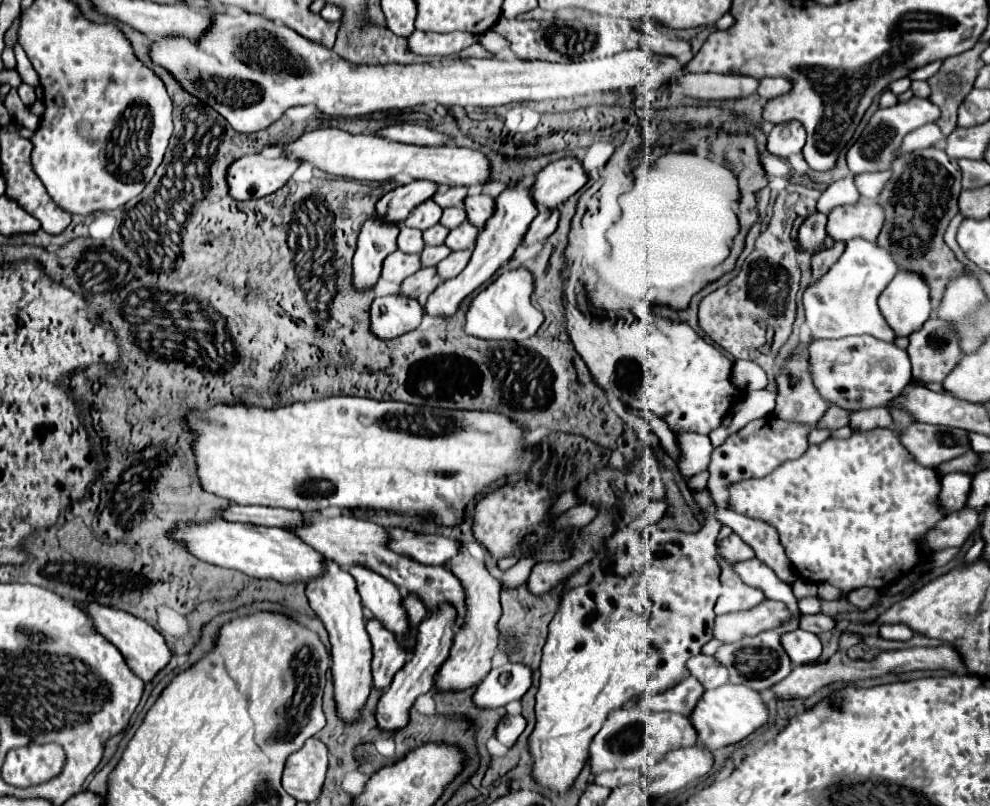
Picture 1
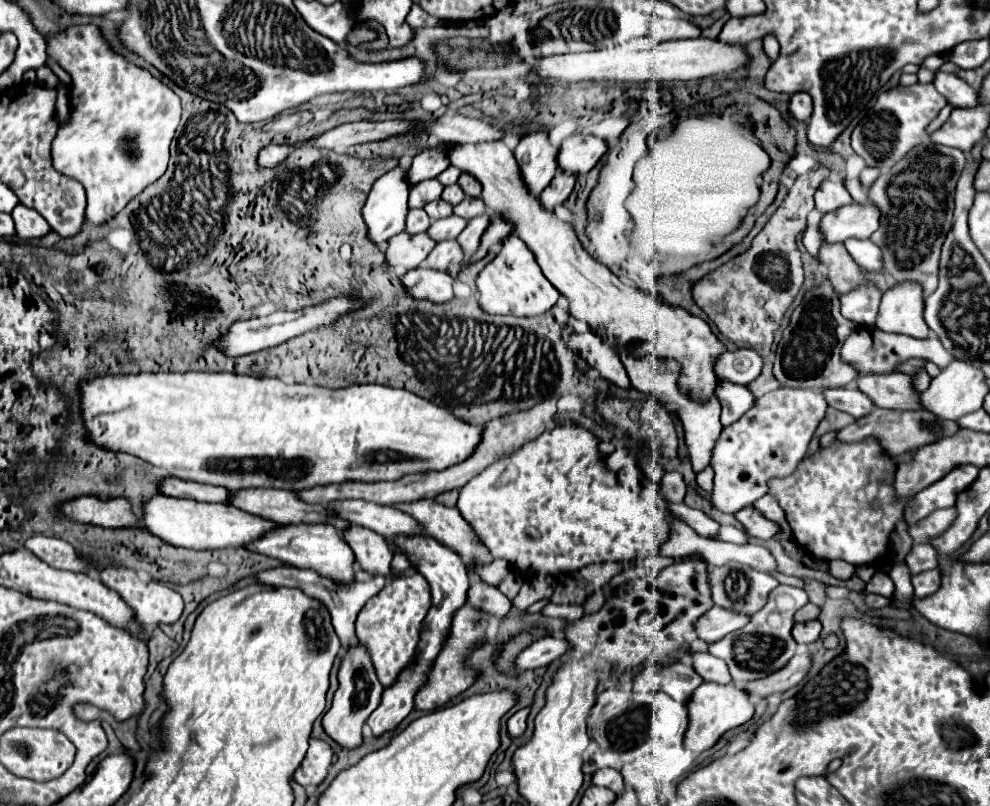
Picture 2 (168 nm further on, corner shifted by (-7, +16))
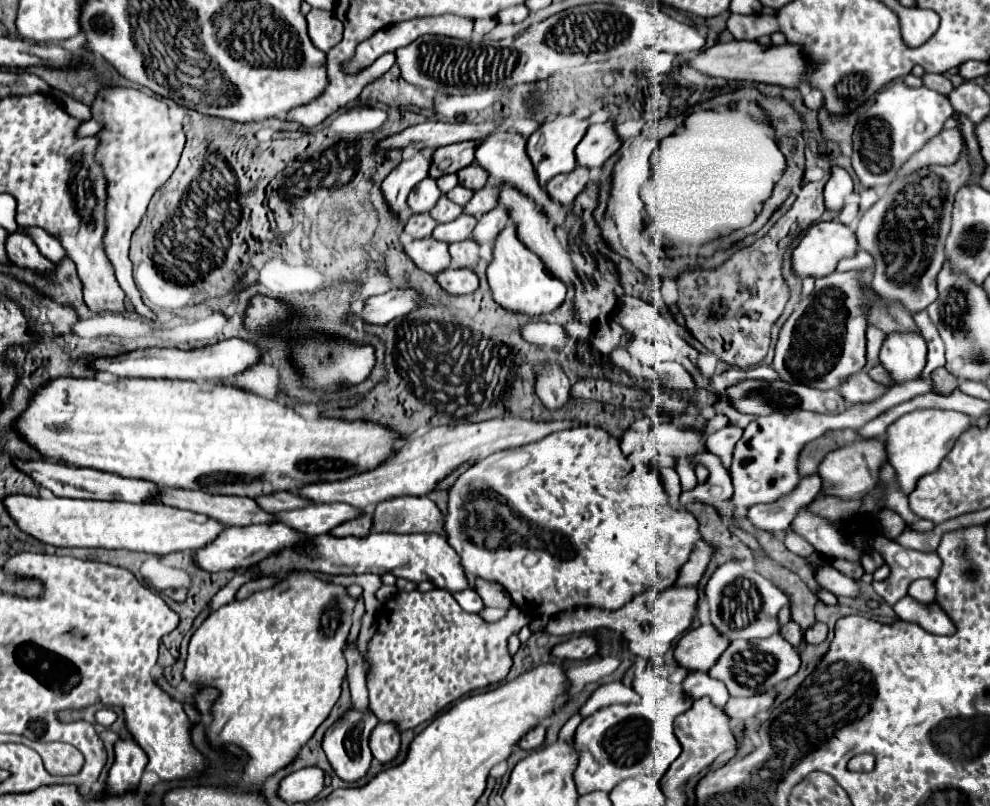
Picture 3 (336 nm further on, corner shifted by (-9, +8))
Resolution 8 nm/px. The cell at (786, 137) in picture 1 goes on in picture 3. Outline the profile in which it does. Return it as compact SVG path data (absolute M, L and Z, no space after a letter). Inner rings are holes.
M810 88L804 92L804 104L810 108L810 110L818 110L822 106L822 92L816 90L816 88Z

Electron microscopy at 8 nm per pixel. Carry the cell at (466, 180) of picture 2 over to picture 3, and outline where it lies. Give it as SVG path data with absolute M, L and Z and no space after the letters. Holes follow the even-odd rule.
M470 164L470 166L462 168L462 170L458 170L456 176L458 176L462 186L466 186L466 188L470 188L474 192L488 182L488 172L478 164Z

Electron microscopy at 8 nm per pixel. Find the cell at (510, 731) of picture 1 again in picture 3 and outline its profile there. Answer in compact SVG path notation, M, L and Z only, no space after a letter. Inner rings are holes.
M538 726L538 728L534 728L532 732L528 732L522 740L520 740L520 748L522 750L536 750L536 748L540 748L542 744L544 744L544 738L546 738L546 726Z

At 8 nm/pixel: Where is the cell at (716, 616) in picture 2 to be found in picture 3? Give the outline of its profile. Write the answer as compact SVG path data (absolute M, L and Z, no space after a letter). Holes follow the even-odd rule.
M702 624L678 640L674 648L674 660L688 672L708 672L722 656L726 646L728 640L722 640L722 636L714 632L712 624Z

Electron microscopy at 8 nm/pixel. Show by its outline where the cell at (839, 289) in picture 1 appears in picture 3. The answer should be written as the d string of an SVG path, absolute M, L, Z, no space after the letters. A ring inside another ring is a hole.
M856 250L856 254L852 258L842 258L842 262L838 262L836 270L862 270L872 266L872 256L864 250Z

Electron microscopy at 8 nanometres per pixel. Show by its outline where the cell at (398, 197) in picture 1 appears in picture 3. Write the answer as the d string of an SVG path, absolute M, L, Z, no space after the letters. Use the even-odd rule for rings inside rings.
M470 140L470 142L450 144L446 148L436 148L434 156L432 156L430 176L432 178L440 178L444 174L458 172L460 168L472 164L478 144L480 144L480 140Z

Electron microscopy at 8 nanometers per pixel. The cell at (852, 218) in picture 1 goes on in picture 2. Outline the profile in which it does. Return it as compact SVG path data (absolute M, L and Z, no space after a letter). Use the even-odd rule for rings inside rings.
M846 204L822 216L820 228L826 236L824 242L844 242L848 236L870 238L880 226L880 208L876 204Z

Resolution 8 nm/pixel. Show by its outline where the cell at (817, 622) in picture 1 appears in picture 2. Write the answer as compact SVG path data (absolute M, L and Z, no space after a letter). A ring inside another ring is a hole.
M806 604L806 606L802 606L802 608L796 612L794 620L796 620L796 622L804 622L804 620L816 620L818 616L820 616L820 608L818 608L816 604Z

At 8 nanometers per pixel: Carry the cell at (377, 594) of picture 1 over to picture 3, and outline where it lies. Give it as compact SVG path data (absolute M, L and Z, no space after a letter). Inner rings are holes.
M364 512L360 518L352 518L346 524L338 524L330 530L330 534L342 538L342 536L366 536L372 528L372 514Z

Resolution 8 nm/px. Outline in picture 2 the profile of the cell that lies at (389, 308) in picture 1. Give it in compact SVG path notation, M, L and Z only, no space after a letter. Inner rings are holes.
M414 268L400 278L402 286L414 300L428 300L434 304L448 302L452 294L454 278L448 272L438 272L430 268Z

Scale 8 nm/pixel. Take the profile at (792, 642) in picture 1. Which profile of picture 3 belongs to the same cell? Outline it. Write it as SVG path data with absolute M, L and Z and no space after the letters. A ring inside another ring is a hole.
M816 622L816 624L812 624L812 626L806 630L804 640L806 640L808 644L820 644L820 642L826 640L826 634L828 634L828 626L822 624L822 622Z

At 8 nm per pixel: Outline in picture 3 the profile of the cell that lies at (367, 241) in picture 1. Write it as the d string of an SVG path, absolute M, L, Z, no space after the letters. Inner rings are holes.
M416 152L410 160L402 160L384 180L382 184L382 192L386 196L386 202L390 204L390 208L400 214L406 206L406 198L410 194L410 190L428 176L432 164L432 156L426 156L422 152Z

